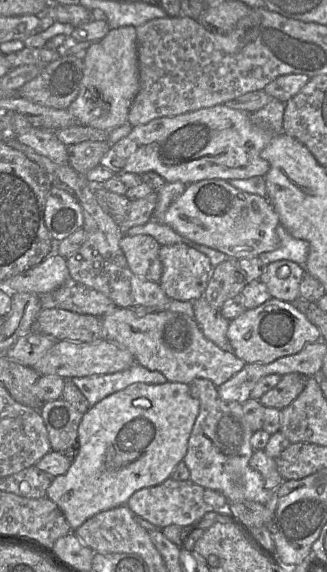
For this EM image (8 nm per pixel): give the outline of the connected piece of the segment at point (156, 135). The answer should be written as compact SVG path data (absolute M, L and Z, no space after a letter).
M221 104L173 117L156 118L147 124L135 126L128 136L110 147L100 160L100 164L114 174L119 172L135 174L156 172L165 179L166 183L192 184L206 179L229 181L255 176L264 177L269 171L270 165L260 157L260 153L268 145L272 136L273 134L252 122L250 113Z

